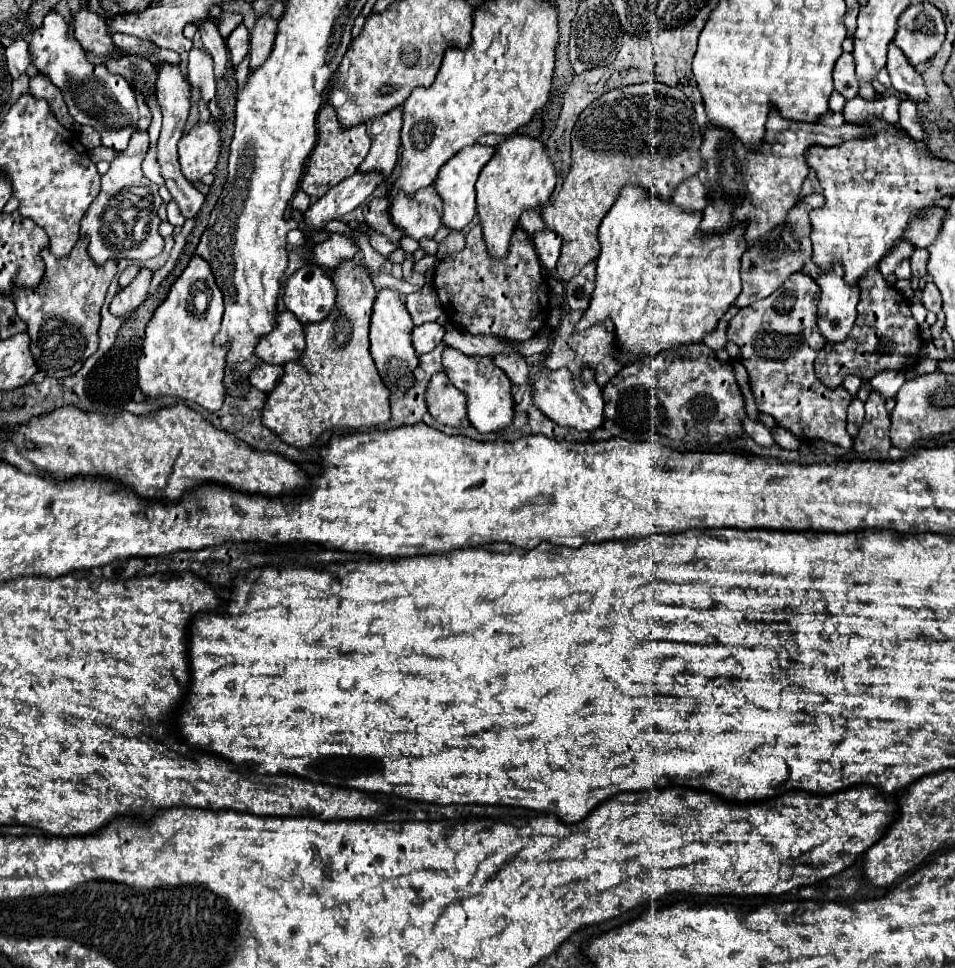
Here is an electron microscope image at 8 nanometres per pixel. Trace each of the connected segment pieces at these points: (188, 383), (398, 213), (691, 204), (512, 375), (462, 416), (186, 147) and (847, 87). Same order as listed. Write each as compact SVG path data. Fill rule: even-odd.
M193 256L189 266L171 286L165 302L155 310L143 340L143 350L137 360L139 388L147 398L177 396L195 402L209 412L217 412L225 398L223 368L227 348L213 348L213 336L221 328L223 294L215 284L209 264Z
M433 186L421 188L413 196L399 192L391 202L391 220L399 230L415 240L433 238L443 226L437 204L441 204L441 198Z
M689 178L687 182L679 184L671 196L671 202L687 212L703 212L707 206L707 190L699 182L699 178Z
M501 354L493 358L493 363L501 368L509 377L511 382L517 386L527 384L529 364L519 354Z
M437 372L431 378L427 390L427 408L437 422L455 428L463 426L463 422L467 420L465 404L467 404L465 394L461 394L461 390L457 390L449 382L445 372Z
M197 124L179 140L179 166L189 182L199 182L209 174L219 156L221 138L215 124Z
M849 52L841 54L841 58L837 60L835 70L833 70L833 80L835 80L835 90L841 92L847 100L851 100L859 94L859 82L855 78L853 54L849 54Z

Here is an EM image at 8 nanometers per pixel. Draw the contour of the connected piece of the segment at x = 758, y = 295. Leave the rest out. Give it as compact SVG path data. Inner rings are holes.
M809 194L797 202L797 206L789 212L785 224L777 226L775 230L767 232L755 246L753 250L747 250L743 254L743 264L741 264L741 280L743 280L743 290L739 298L735 300L735 306L743 308L753 304L755 300L767 298L773 294L793 272L799 272L811 256L811 222L809 222L809 212L815 208L823 206L823 196L821 194Z

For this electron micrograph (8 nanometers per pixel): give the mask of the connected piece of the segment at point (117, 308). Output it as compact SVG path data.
M141 270L137 274L137 278L125 286L121 292L117 292L117 296L111 300L109 312L117 318L125 318L127 314L131 314L133 310L137 310L149 296L149 284L151 284L151 270Z

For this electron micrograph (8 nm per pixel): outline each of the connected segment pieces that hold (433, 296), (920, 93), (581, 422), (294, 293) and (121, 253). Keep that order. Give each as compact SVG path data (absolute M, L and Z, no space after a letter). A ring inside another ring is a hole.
M425 284L419 292L409 294L405 298L405 304L407 304L407 310L409 310L415 326L421 326L423 322L437 320L437 316L443 314L443 308L441 308L441 302L437 298L437 292L429 284Z
M893 42L889 44L889 54L887 54L887 72L891 76L891 84L895 90L903 92L907 98L921 102L921 98L927 96L921 74L909 66L905 54L901 54L899 46L895 46Z
M543 368L535 382L535 404L543 414L547 414L559 426L591 432L603 424L601 388L597 386L591 370L583 370L579 378L573 378L573 374L567 368L561 368L555 372L549 372L547 368Z
M307 264L287 280L283 302L301 324L321 322L337 304L337 288L325 270Z
M135 132L131 136L129 148L121 152L117 160L111 162L109 172L101 178L101 192L85 212L81 220L81 238L89 240L87 252L95 264L105 264L107 260L147 260L155 258L163 250L163 236L159 234L159 216L157 210L161 208L163 200L159 196L159 186L151 184L143 170L141 162L147 154L149 138L147 132ZM115 222L123 222L121 230Z

